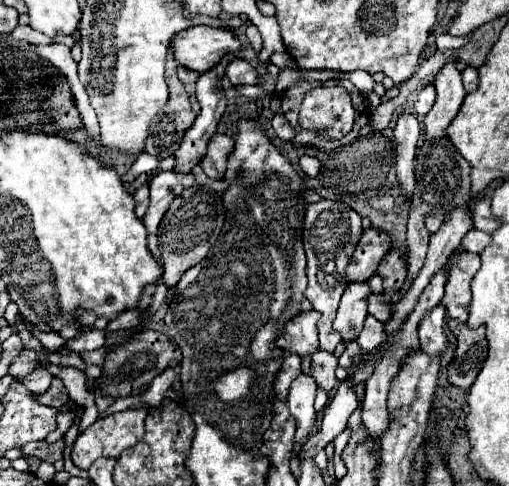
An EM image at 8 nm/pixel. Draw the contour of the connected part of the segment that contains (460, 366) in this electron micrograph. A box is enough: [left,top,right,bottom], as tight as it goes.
[448,319,488,389]

